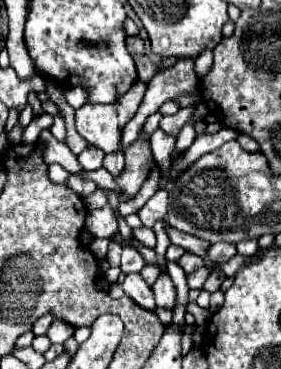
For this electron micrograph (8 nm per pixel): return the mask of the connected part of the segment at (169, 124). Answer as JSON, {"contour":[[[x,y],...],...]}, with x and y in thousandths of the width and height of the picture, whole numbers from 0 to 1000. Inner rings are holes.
{"contour":[[[648,293],[648,298],[633,298],[619,314],[577,314],[569,347],[577,347],[591,363],[626,369],[626,363],[641,358],[641,347],[676,325],[683,298],[690,298],[690,293]]]}

